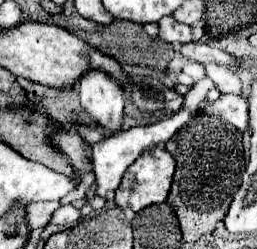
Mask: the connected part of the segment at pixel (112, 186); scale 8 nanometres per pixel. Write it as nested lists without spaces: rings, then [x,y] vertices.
[[[199,80],[199,82],[195,82],[195,84],[189,88],[189,92],[187,92],[185,98],[183,98],[183,106],[181,106],[171,118],[165,118],[165,120],[161,120],[161,122],[157,122],[157,124],[149,124],[149,126],[135,126],[135,128],[131,128],[131,130],[117,132],[117,134],[113,134],[111,138],[105,138],[105,140],[93,144],[93,166],[95,166],[95,184],[97,184],[95,194],[97,194],[99,198],[105,198],[105,200],[107,200],[107,198],[119,188],[121,176],[125,174],[125,170],[129,168],[129,164],[133,164],[143,150],[147,150],[147,148],[151,148],[151,146],[157,146],[157,144],[161,144],[161,142],[165,144],[183,124],[187,124],[187,122],[197,114],[199,104],[207,98],[207,92],[209,92],[209,90],[205,90],[205,82]]]

